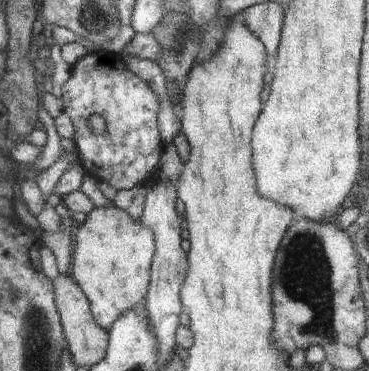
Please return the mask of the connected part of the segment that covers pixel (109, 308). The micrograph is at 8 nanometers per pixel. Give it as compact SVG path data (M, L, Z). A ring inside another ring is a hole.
M112 204L107 207L94 207L87 219L79 225L74 240L76 248L73 250L70 276L88 297L94 320L108 330L126 311L134 310L134 306L148 294L152 280L150 264L153 264L152 256L156 256L156 237L140 219L135 219L129 212Z

